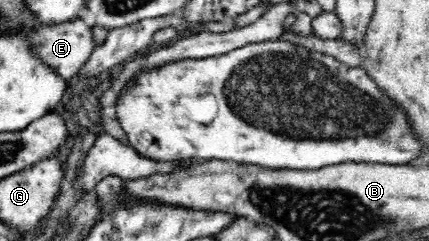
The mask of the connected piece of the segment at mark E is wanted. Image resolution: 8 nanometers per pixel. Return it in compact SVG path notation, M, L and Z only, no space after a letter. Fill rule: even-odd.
M77 18L63 22L63 24L49 24L43 26L39 30L35 30L31 34L27 34L29 48L32 54L36 56L49 70L52 70L57 76L67 80L73 74L79 72L82 64L85 64L95 47L93 35L91 35L91 27L87 26L84 21Z

